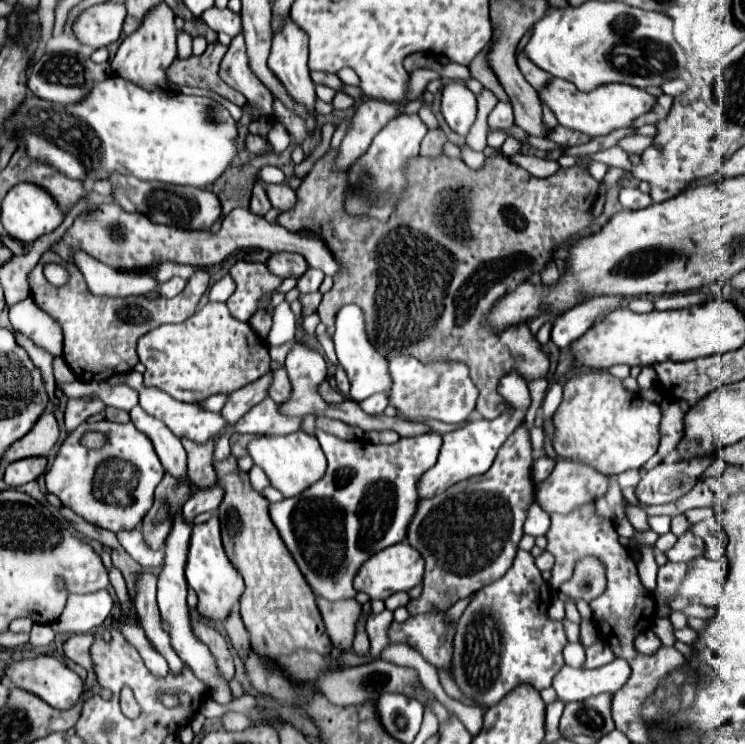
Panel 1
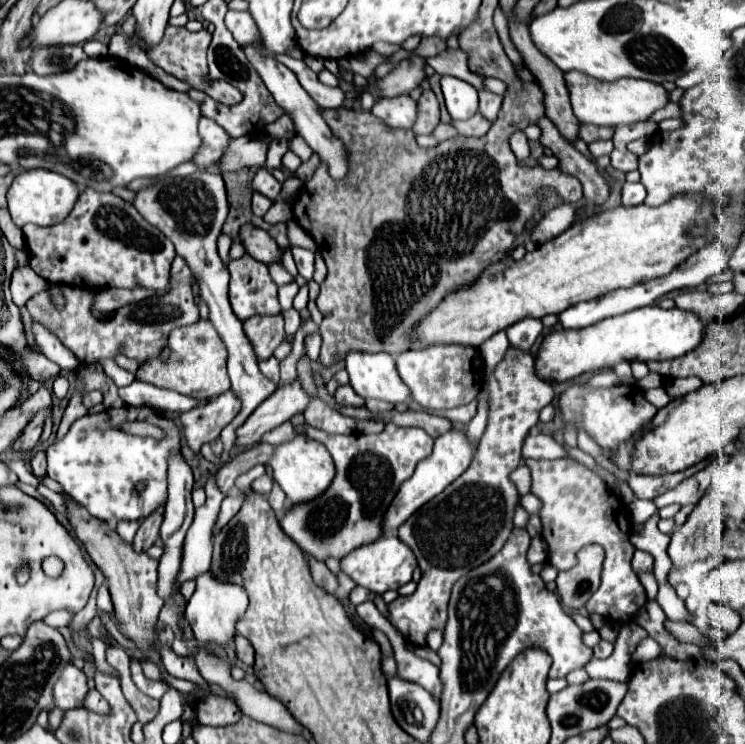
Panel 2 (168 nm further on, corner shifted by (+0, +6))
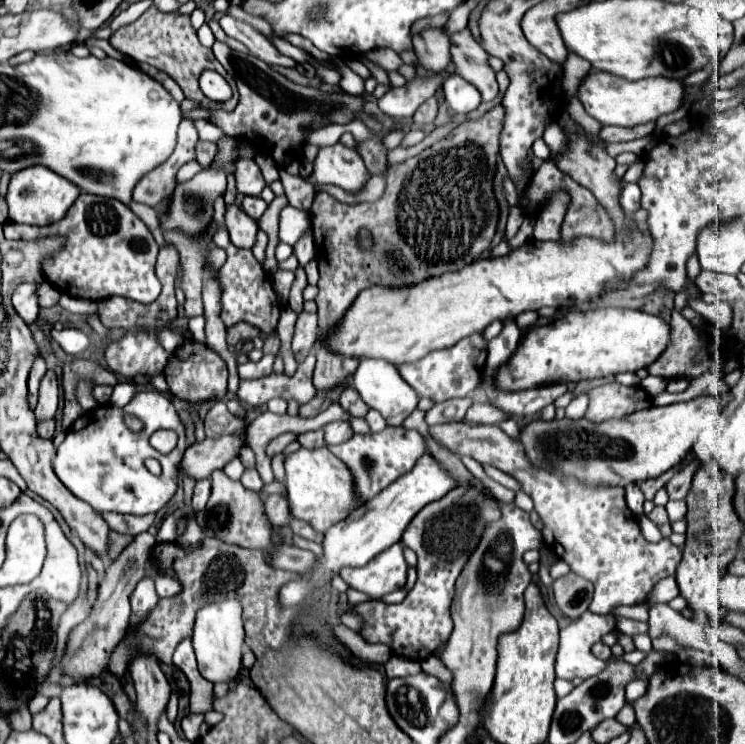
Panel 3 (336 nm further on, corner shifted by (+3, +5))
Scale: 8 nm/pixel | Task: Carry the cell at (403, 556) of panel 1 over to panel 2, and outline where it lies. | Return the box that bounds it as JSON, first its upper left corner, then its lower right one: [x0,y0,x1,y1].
[340,536,416,594]

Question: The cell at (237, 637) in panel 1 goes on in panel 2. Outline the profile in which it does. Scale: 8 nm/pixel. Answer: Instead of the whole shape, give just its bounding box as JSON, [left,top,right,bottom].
[234,634,254,666]

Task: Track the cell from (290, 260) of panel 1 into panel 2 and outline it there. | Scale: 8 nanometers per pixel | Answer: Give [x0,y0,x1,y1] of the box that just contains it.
[240,224,280,264]

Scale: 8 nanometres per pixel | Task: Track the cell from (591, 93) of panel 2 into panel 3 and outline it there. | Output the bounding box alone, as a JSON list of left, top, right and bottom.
[579,71,683,127]

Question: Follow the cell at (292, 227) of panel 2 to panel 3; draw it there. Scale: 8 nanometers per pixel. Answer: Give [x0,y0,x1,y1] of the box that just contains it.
[279,207,309,245]

